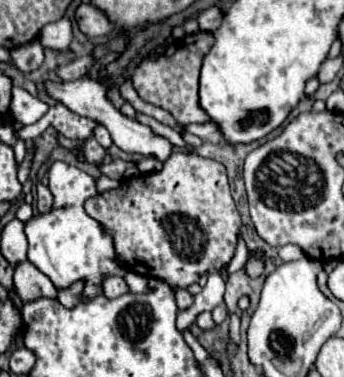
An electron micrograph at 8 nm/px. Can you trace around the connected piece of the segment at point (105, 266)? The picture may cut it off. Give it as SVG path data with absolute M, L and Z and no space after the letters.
M56 161L50 167L50 193L54 197L52 209L48 213L36 213L26 221L26 237L28 237L28 261L42 271L56 289L68 289L72 283L82 281L82 299L92 299L104 293L100 285L108 277L124 275L126 265L116 257L116 249L112 245L112 235L88 213L84 213L86 199L96 195L96 181L80 171L74 165Z

